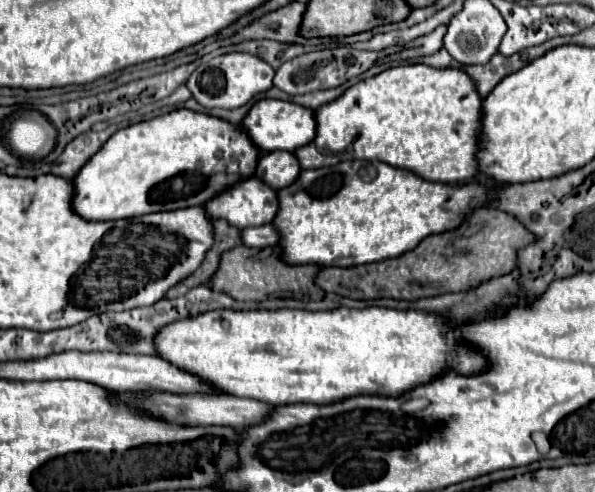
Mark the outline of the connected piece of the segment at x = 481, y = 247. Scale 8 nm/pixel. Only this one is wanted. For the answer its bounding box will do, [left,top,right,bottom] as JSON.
[316,209,536,301]

